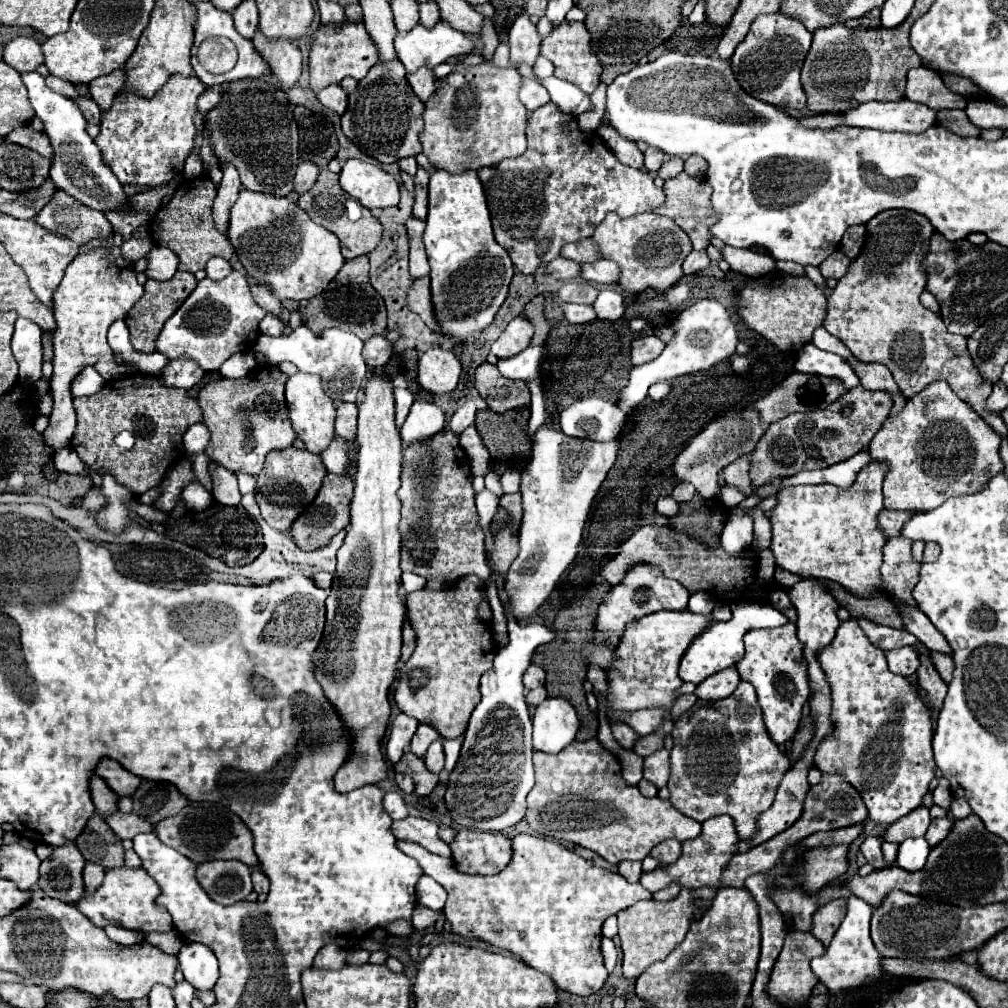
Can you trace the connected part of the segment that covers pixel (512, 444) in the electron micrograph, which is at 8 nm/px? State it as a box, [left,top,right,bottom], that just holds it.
[476,408,530,470]

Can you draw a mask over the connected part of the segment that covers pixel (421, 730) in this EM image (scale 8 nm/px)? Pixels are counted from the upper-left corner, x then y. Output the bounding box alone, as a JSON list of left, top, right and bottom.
[412,724,440,758]

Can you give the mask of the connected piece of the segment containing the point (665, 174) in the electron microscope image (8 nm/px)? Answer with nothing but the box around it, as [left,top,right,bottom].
[658,158,684,180]

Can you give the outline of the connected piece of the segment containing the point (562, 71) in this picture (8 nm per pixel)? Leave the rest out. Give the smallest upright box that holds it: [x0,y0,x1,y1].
[540,20,600,94]

